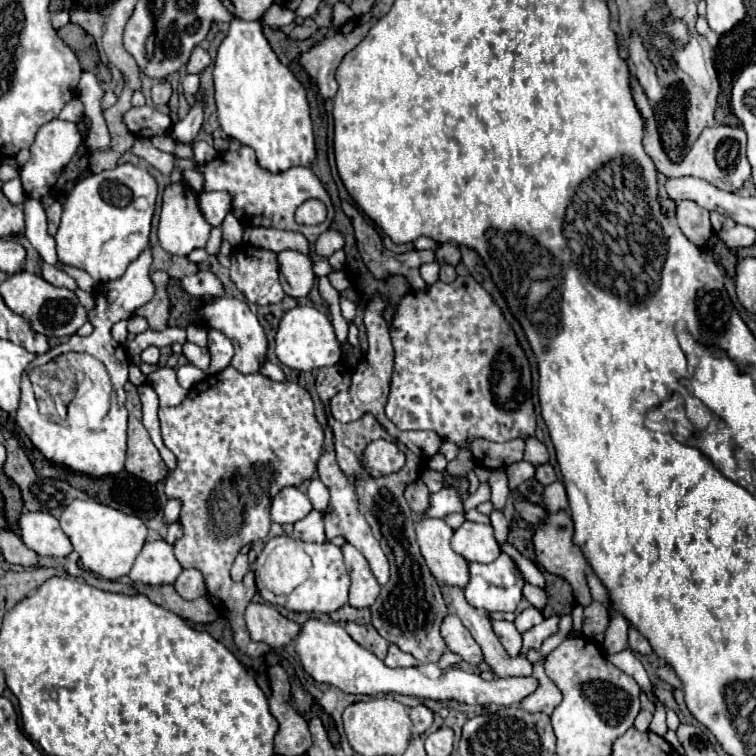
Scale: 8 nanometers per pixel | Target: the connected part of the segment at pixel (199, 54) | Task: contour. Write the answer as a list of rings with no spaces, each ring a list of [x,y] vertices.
[[[196,47],[192,51],[192,57],[190,57],[186,69],[188,69],[188,73],[202,73],[210,63],[212,63],[212,59],[210,59],[208,51],[202,49],[202,47]]]

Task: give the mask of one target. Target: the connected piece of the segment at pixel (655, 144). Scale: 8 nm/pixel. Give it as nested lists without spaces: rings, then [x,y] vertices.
[[[630,73],[630,81],[632,81],[632,99],[636,101],[636,109],[638,113],[644,117],[644,151],[648,153],[648,157],[652,157],[656,169],[666,175],[666,177],[684,177],[684,175],[692,175],[698,179],[704,179],[712,185],[716,185],[718,189],[724,191],[738,191],[742,187],[742,183],[750,177],[750,163],[746,159],[746,133],[742,127],[726,127],[726,125],[718,125],[718,127],[708,127],[702,131],[702,135],[696,139],[696,143],[692,145],[692,149],[688,151],[686,159],[676,165],[672,163],[666,153],[662,151],[660,145],[660,137],[658,131],[654,127],[654,113],[652,107],[648,103],[648,97],[644,95],[644,89],[640,87],[640,83],[636,81],[636,75]]]

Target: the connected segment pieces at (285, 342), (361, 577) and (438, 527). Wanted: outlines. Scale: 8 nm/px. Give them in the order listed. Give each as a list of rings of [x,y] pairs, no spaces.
[[[306,305],[296,307],[284,313],[278,333],[276,333],[276,357],[290,369],[298,371],[316,371],[320,367],[336,365],[342,359],[340,345],[336,343],[336,335],[332,323],[326,313]]]
[[[344,545],[344,563],[350,569],[350,577],[352,577],[352,587],[350,587],[350,605],[356,609],[364,609],[370,607],[376,597],[380,595],[380,585],[376,581],[376,577],[370,571],[368,561],[364,559],[364,555],[352,547],[352,545]]]
[[[422,519],[416,523],[416,535],[432,577],[440,585],[464,589],[470,581],[468,561],[452,551],[452,529],[442,519]]]

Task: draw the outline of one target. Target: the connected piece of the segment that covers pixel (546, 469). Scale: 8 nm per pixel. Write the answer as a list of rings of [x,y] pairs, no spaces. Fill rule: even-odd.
[[[544,463],[544,465],[540,465],[538,469],[536,469],[536,475],[534,475],[542,485],[550,485],[550,483],[554,483],[556,481],[556,471],[554,471],[554,467],[550,465],[550,463]]]

